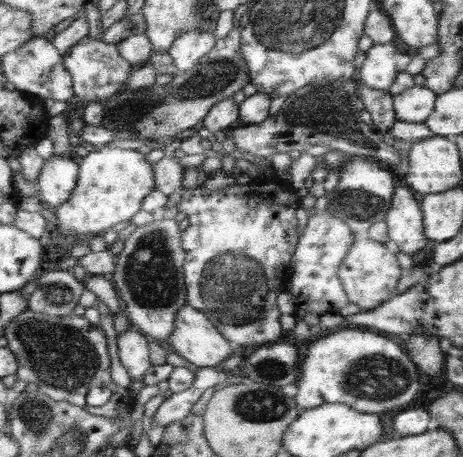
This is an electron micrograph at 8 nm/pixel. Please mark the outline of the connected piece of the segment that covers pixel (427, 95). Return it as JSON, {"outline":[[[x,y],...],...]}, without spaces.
{"outline":[[[412,86],[391,97],[391,104],[398,121],[422,123],[433,108],[436,94],[423,86]]]}

